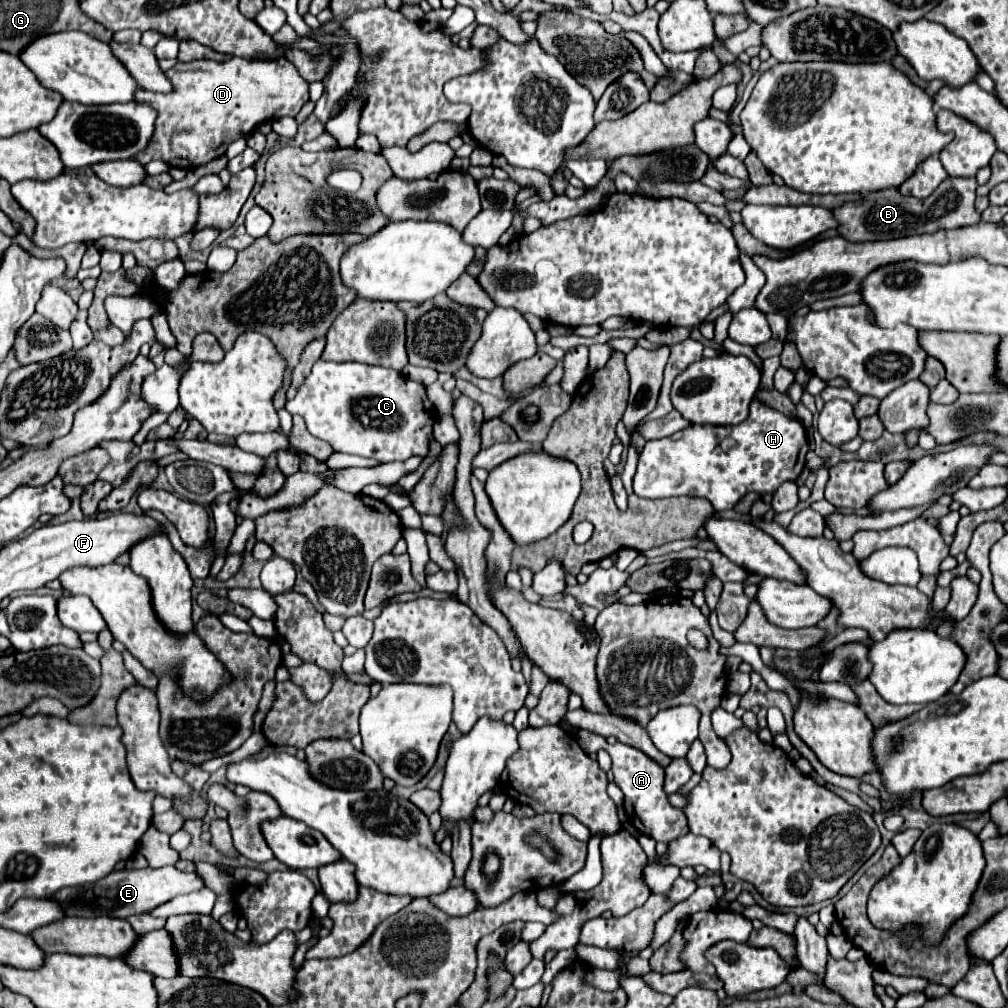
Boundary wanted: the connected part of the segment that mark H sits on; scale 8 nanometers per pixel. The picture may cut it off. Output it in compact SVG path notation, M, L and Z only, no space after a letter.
M753 400L749 418L737 426L689 426L669 438L651 440L643 446L639 454L637 474L633 478L633 490L641 498L667 498L667 496L699 496L707 498L715 512L735 508L735 504L747 492L775 492L779 484L787 480L797 480L805 468L805 456L809 452L809 442L803 424L797 418L787 418L785 414Z

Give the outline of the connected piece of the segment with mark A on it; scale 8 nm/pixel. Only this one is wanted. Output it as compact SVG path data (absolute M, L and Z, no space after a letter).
M579 730L577 732L577 742L579 746L584 748L585 752L597 753L599 750L605 750L611 760L613 760L613 782L621 788L621 792L625 794L625 812L631 820L631 824L645 836L651 836L657 842L669 842L675 840L677 836L683 836L685 832L689 832L687 826L687 818L681 810L677 810L675 806L671 806L669 798L663 792L663 778L665 778L665 770L649 760L649 756L645 756L641 750L631 748L627 744L607 744L603 736L597 736L589 730Z

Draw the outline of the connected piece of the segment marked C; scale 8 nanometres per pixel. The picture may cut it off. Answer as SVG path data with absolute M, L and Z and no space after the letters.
M317 360L311 374L303 380L297 390L297 396L287 402L287 410L291 414L303 416L307 430L333 446L335 452L357 454L365 458L375 458L379 462L407 460L411 456L425 458L429 454L429 444L433 440L433 424L435 424L435 406L427 398L425 386L409 380L397 370L389 370L385 366L369 366L359 362L325 362Z

